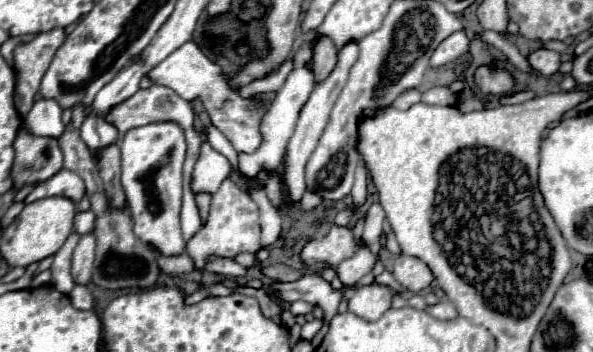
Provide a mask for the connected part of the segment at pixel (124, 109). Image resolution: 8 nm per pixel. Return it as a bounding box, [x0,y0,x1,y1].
[109,86,201,182]

